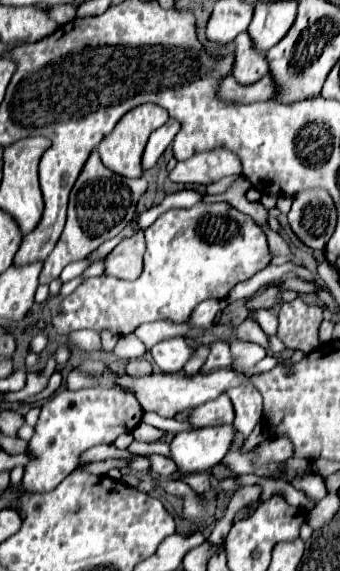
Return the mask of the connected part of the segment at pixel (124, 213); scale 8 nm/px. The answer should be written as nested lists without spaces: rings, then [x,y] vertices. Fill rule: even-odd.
[[[93,150],[71,190],[65,230],[63,230],[55,250],[43,262],[39,282],[49,284],[51,280],[59,278],[61,270],[67,264],[71,264],[75,260],[83,260],[105,240],[111,240],[113,236],[117,236],[131,222],[135,208],[137,208],[137,200],[145,190],[147,190],[145,178],[125,178],[113,170],[107,170],[99,158],[99,152]]]

